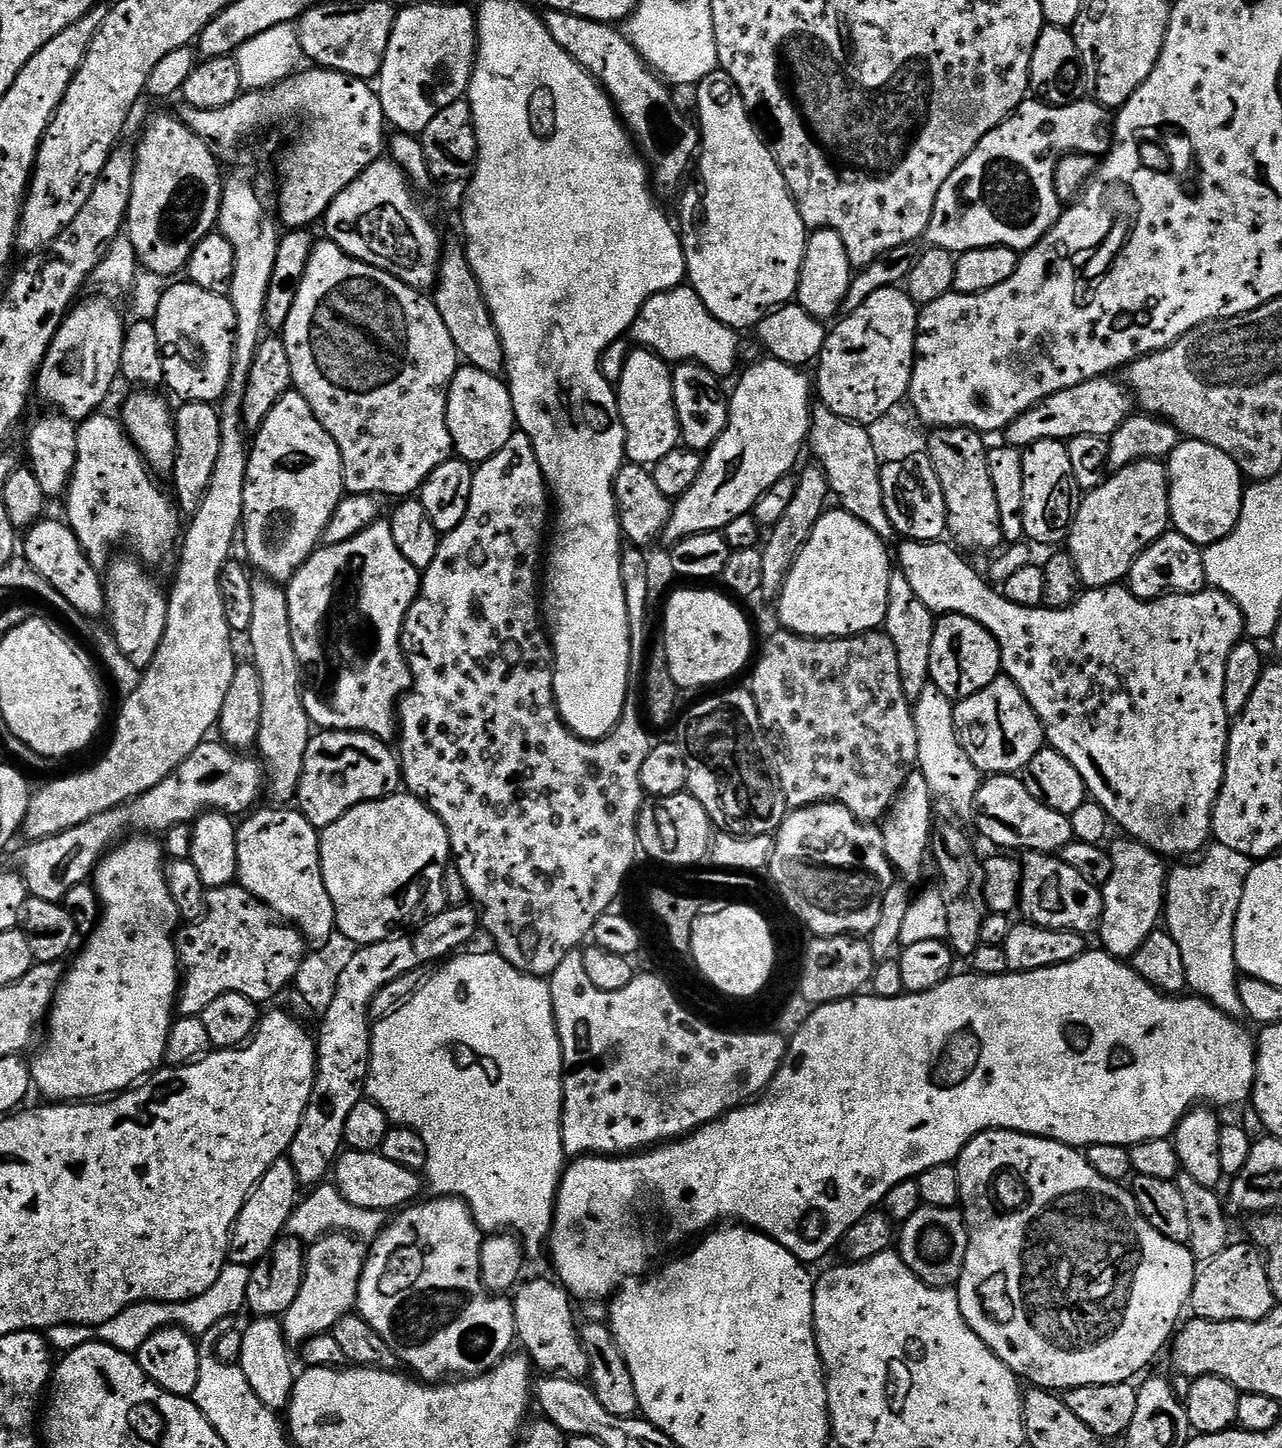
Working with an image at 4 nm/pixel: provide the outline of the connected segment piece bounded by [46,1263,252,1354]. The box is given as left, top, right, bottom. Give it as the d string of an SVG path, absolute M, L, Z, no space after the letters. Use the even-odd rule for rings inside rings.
M225 1263L222 1274L218 1274L214 1286L210 1286L206 1294L198 1294L198 1298L193 1300L183 1300L180 1304L135 1304L122 1310L122 1314L95 1327L86 1324L59 1324L47 1329L46 1339L49 1349L53 1353L63 1354L98 1339L103 1344L114 1346L119 1352L135 1354L139 1352L142 1342L146 1342L146 1338L153 1336L159 1328L173 1326L183 1328L193 1337L203 1337L204 1333L213 1326L227 1321L227 1316L232 1316L239 1308L245 1307L246 1290L250 1286L251 1273L252 1269L247 1264Z

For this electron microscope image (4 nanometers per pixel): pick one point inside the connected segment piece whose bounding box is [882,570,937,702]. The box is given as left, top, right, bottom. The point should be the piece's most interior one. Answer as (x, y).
(910, 624)

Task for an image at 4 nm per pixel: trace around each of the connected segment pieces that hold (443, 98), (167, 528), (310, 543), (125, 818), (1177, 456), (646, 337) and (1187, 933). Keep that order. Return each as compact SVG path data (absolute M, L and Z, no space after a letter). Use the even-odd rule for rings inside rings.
M416 4L399 13L378 77L385 121L400 134L419 134L430 118L461 99L476 64L476 12L464 4Z
M93 414L79 421L76 430L78 454L74 462L72 477L68 483L64 508L68 511L66 523L78 538L88 561L98 570L107 569L119 544L125 544L129 553L135 554L145 565L160 564L168 555L177 551L182 540L182 513L167 491L156 485L153 475L136 445L125 432L123 424L115 415Z
M289 390L266 414L266 422L255 433L248 454L248 469L244 483L244 518L242 521L242 544L248 555L247 563L257 568L261 577L277 582L287 582L292 575L312 557L312 553L321 547L324 531L334 514L336 507L346 495L344 487L344 467L342 454L326 434L322 422L314 418L310 402L302 394Z
M209 738L174 769L158 786L146 790L135 800L119 804L108 812L94 814L86 822L53 836L25 843L20 852L18 871L24 877L29 896L59 904L74 886L85 883L95 873L105 854L133 830L140 834L163 834L175 824L192 824L211 810L233 818L243 817L257 807L266 777L259 759L241 754L216 738ZM131 828L136 828L132 829ZM129 831L129 832L128 832ZM157 832L157 833L156 833Z
M1181 439L1180 445L1166 457L1168 470L1168 515L1175 531L1182 533L1190 542L1207 546L1226 538L1232 527L1240 521L1240 511L1244 501L1246 477L1240 467L1218 446L1210 446L1201 440Z
M690 286L670 288L659 292L644 303L642 310L632 323L630 336L633 336L639 347L655 352L669 365L701 364L710 370L717 378L725 378L732 371L735 373L736 355L740 352L740 340L737 329L727 328L698 298L698 294Z
M1213 843L1195 862L1184 862L1181 868L1176 868L1167 873L1166 876L1166 903L1162 913L1163 923L1166 925L1166 931L1172 935L1174 942L1178 942L1178 950L1182 950L1182 962L1186 966L1186 978L1188 979L1188 988L1202 1000L1209 1000L1215 1008L1222 1014L1229 1016L1231 1020L1243 1021L1245 1019L1244 1007L1242 1006L1242 998L1238 998L1238 969L1236 967L1236 955L1234 954L1234 926L1236 925L1236 915L1238 914L1238 906L1242 902L1242 890L1246 878L1250 874L1253 861L1247 856L1238 854L1238 850L1230 850L1230 846L1222 846L1218 843Z

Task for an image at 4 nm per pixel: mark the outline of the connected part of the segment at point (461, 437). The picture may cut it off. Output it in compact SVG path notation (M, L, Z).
M461 366L456 369L452 385L448 391L448 429L452 435L452 446L459 459L468 461L473 466L479 466L489 460L506 442L510 442L513 432L517 431L516 415L512 399L508 393L508 385L500 376L486 374L486 370L478 370L471 366Z

